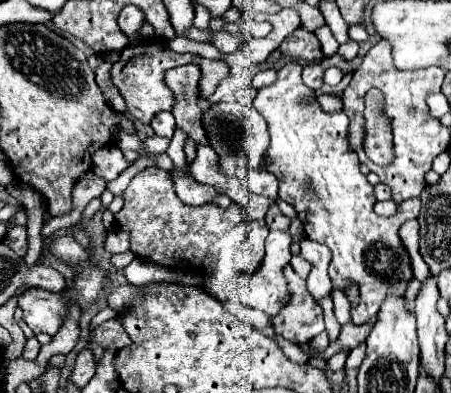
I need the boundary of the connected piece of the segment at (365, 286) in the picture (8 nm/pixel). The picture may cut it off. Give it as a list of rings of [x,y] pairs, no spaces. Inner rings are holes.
[[[297,61],[285,63],[277,71],[275,83],[261,87],[257,91],[253,105],[257,107],[257,111],[265,117],[265,121],[269,125],[271,147],[267,151],[267,161],[269,161],[269,171],[279,179],[279,197],[295,207],[295,211],[297,211],[297,215],[303,223],[307,239],[319,241],[319,243],[323,243],[331,249],[329,277],[333,281],[333,287],[345,289],[349,285],[349,281],[359,285],[361,301],[359,301],[357,309],[353,311],[353,323],[363,325],[365,321],[369,321],[371,315],[375,315],[379,311],[379,305],[385,299],[385,295],[395,293],[395,295],[403,297],[403,293],[405,293],[407,281],[411,279],[411,263],[409,263],[407,251],[403,249],[403,245],[399,241],[397,231],[399,231],[401,223],[419,215],[421,201],[419,201],[419,197],[403,201],[398,205],[398,212],[395,217],[382,217],[373,213],[373,203],[375,203],[373,185],[359,171],[357,153],[351,151],[351,147],[347,143],[349,119],[347,119],[345,111],[325,113],[321,109],[321,105],[317,103],[317,99],[313,95],[313,89],[303,85],[301,69],[303,67]],[[307,179],[311,181],[315,195],[305,193],[305,181]]]

